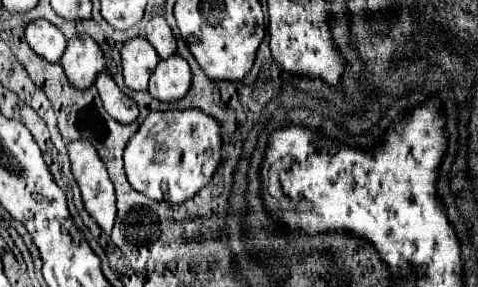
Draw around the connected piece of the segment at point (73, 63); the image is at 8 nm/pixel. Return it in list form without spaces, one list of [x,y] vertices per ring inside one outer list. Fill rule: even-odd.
[[[90,35],[72,37],[66,45],[60,63],[66,71],[68,81],[78,89],[90,87],[96,81],[96,75],[106,69],[102,49]]]

